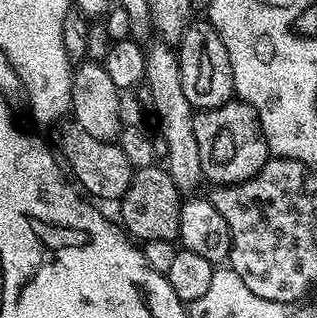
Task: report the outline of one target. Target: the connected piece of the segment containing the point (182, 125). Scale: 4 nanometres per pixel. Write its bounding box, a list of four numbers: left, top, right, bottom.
[144,40,204,191]

